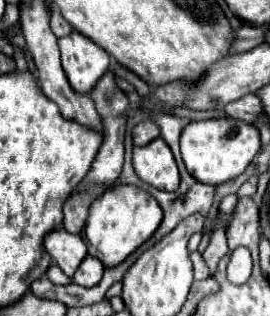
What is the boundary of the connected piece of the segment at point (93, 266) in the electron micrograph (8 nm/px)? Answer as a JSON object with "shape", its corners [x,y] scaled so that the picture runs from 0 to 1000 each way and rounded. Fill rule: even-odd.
{"shape":[[[319,813],[296,845],[281,851],[267,889],[304,902],[304,908],[341,908],[348,896],[363,896],[378,883],[378,858],[385,858],[385,839],[356,820],[356,813]]]}

